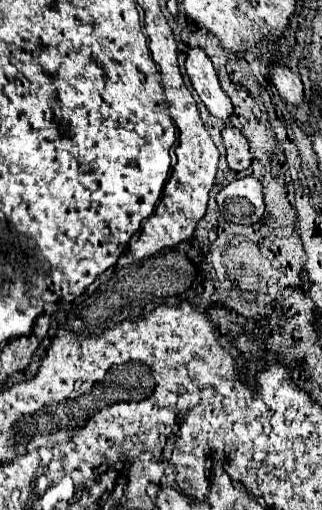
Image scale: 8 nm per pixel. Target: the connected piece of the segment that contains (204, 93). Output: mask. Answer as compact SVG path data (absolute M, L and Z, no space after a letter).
M191 48L187 52L185 68L187 68L187 76L193 84L193 88L197 90L201 102L207 106L209 114L213 114L221 120L227 120L233 106L231 106L231 100L227 98L227 94L223 92L207 54L201 48Z

